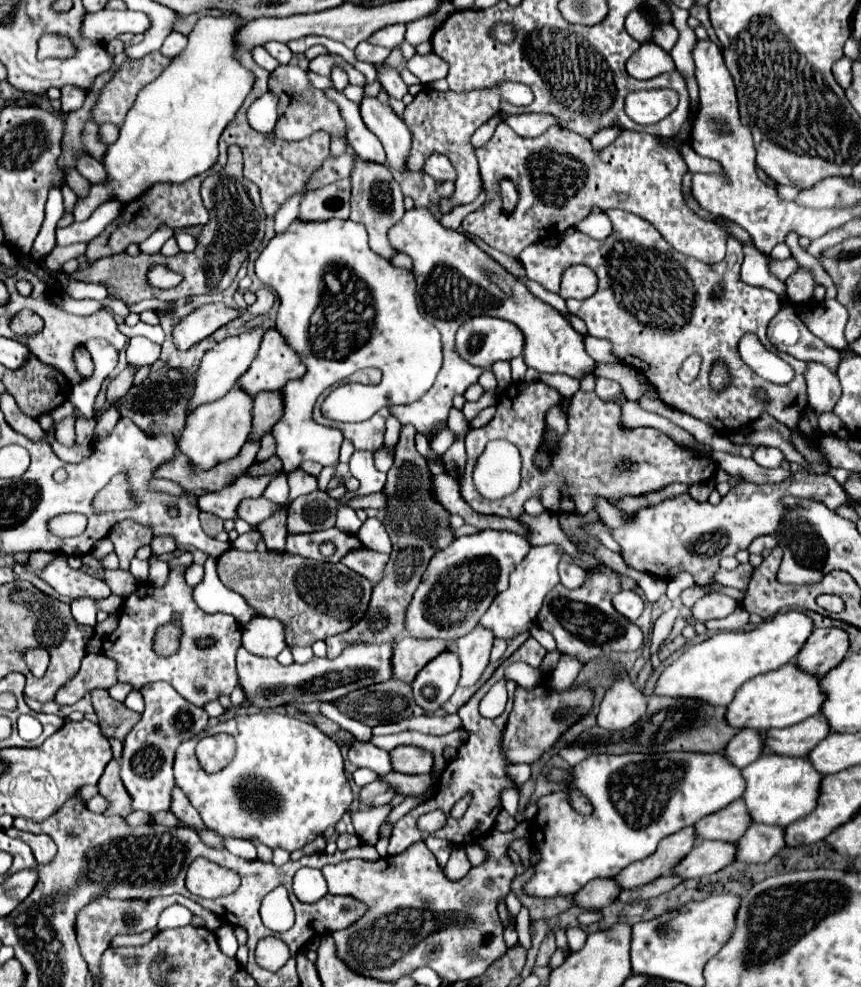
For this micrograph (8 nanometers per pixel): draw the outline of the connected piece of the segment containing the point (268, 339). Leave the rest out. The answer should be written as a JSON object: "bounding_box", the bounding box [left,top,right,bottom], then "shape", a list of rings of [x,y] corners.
{"bounding_box":[238,329,306,393],"shape":[[[270,329],[264,335],[260,345],[260,353],[256,361],[250,365],[248,373],[238,381],[246,393],[260,393],[260,389],[280,389],[290,379],[302,377],[306,373],[300,355],[286,343],[280,331]]]}

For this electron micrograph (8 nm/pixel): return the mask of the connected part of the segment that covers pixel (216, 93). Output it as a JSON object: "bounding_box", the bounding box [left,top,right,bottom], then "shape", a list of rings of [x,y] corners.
{"bounding_box":[74,13,254,221],"shape":[[[224,13],[222,17],[198,19],[198,23],[188,33],[186,49],[176,59],[172,59],[166,71],[152,85],[146,85],[142,89],[136,103],[128,111],[126,121],[120,127],[118,141],[108,147],[106,157],[102,161],[108,169],[108,181],[102,185],[92,185],[88,197],[78,199],[74,209],[74,221],[86,221],[96,207],[110,199],[116,199],[120,203],[134,201],[136,197],[146,193],[156,181],[182,183],[190,177],[200,175],[202,171],[208,171],[216,163],[218,139],[254,85],[254,73],[240,65],[240,61],[236,61],[234,57],[234,51],[238,49],[236,33],[242,25],[244,19],[238,13]]]}

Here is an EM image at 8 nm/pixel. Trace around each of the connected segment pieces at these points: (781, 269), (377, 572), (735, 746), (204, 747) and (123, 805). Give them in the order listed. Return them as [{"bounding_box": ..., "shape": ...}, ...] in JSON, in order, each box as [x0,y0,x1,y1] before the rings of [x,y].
[{"bounding_box":[770,259,798,281],"shape":[[[770,259],[770,271],[778,277],[778,279],[782,279],[782,281],[786,281],[790,275],[792,275],[792,271],[796,271],[798,269],[798,263],[796,263],[796,259],[784,259],[784,261],[772,261]]]},{"bounding_box":[340,547,388,585],"shape":[[[362,547],[362,549],[352,549],[350,553],[346,553],[340,559],[340,563],[350,567],[352,571],[360,573],[362,577],[366,577],[372,585],[376,585],[384,573],[384,565],[388,563],[388,555]]]},{"bounding_box":[724,729,764,769],"shape":[[[744,729],[740,731],[724,749],[724,755],[730,757],[732,763],[736,763],[740,769],[756,761],[764,751],[764,735],[756,729]]]},{"bounding_box":[196,733,236,773],"shape":[[[224,733],[202,737],[196,745],[196,759],[206,773],[216,773],[228,765],[228,761],[232,761],[234,749],[236,745],[232,745],[232,737]]]},{"bounding_box":[98,759,132,817],"shape":[[[112,759],[106,765],[106,769],[104,769],[104,773],[102,773],[100,781],[98,781],[98,789],[112,803],[110,809],[106,811],[106,815],[122,815],[122,817],[126,817],[126,815],[132,813],[132,805],[130,805],[132,799],[130,799],[128,791],[122,785],[120,763],[116,759]]]}]

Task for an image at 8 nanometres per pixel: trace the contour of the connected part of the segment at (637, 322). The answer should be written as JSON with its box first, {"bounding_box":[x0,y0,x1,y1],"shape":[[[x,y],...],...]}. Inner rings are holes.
{"bounding_box":[518,209,808,433],"shape":[[[608,209],[606,215],[612,221],[612,233],[602,241],[574,231],[556,247],[540,243],[524,249],[518,259],[528,279],[540,283],[548,291],[556,291],[560,275],[568,265],[584,263],[592,267],[598,275],[598,291],[584,301],[566,301],[570,313],[586,323],[590,335],[612,341],[614,355],[622,363],[644,371],[652,367],[652,385],[670,407],[690,413],[710,425],[716,421],[714,429],[724,433],[746,427],[756,421],[762,411],[770,413],[788,429],[798,431],[798,421],[808,404],[804,381],[808,363],[781,353],[766,337],[768,323],[778,315],[782,301],[768,289],[750,287],[740,281],[742,245],[732,237],[732,247],[728,247],[726,257],[718,265],[706,265],[674,251],[646,219],[620,209]],[[636,279],[638,297],[634,293]],[[744,333],[756,333],[770,351],[776,351],[776,355],[794,369],[796,378],[791,385],[776,385],[758,377],[740,359],[738,341]],[[693,354],[701,358],[700,371],[698,379],[686,385],[680,381],[678,369],[682,361]],[[716,357],[724,357],[724,361],[732,365],[732,383],[720,397],[708,389],[708,369],[712,369]],[[756,391],[764,391],[764,397],[758,397]]]}

